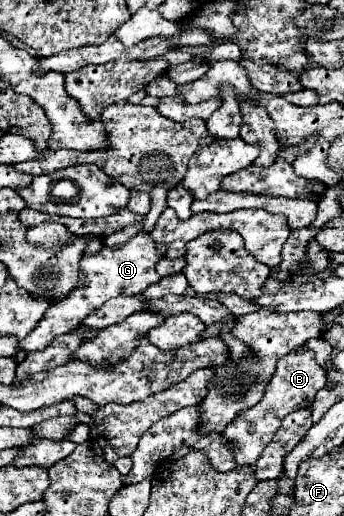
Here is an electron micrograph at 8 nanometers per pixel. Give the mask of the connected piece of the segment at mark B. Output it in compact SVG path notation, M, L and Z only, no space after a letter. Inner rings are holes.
M301 346L299 350L283 356L277 362L277 370L275 370L275 374L267 386L267 394L263 396L259 406L253 406L251 410L247 410L247 414L241 414L235 422L231 422L231 426L227 426L227 430L223 430L223 438L227 438L233 444L235 462L239 466L255 464L255 460L259 458L263 448L271 442L275 430L281 426L281 420L295 410L311 406L315 394L325 386L325 382L327 382L327 374L315 362L313 350Z

